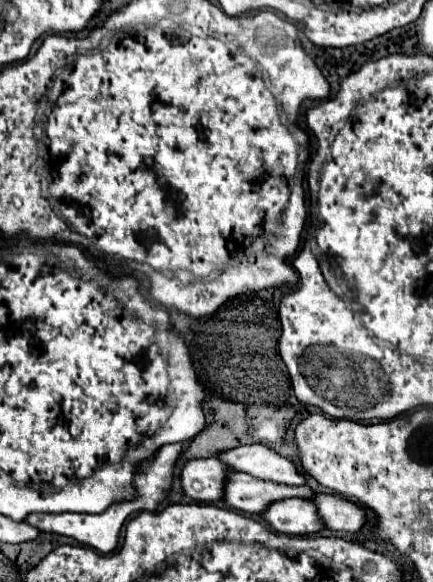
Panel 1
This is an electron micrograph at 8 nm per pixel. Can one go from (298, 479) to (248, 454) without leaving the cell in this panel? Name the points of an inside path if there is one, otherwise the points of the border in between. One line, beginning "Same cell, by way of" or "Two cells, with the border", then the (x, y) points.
Same cell, by way of (276, 462)

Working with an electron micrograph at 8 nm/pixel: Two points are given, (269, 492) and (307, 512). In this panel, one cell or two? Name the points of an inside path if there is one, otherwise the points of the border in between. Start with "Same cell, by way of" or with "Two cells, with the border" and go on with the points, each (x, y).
Two cells, with the border (261, 518), (262, 514), (273, 503), (277, 503), (277, 501), (292, 498), (314, 501)

